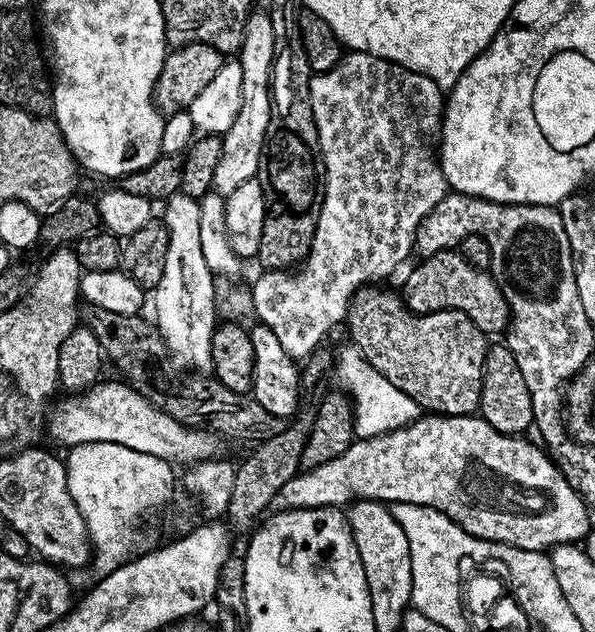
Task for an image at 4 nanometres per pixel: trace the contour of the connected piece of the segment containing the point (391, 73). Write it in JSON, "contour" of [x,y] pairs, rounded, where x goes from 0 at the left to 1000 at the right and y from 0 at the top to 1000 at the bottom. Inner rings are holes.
{"contour":[[[590,81],[578,85],[570,95],[570,101],[551,112],[539,112],[523,120],[523,165],[526,166],[526,185],[533,198],[533,217],[536,218],[536,234],[543,244],[543,259],[550,269],[546,293],[543,294],[543,323],[536,348],[529,358],[529,367],[523,377],[523,392],[516,408],[509,411],[501,426],[484,426],[479,429],[440,430],[442,437],[418,454],[422,462],[422,483],[425,498],[430,498],[434,509],[444,517],[459,521],[459,528],[466,532],[466,540],[472,540],[472,552],[486,559],[486,565],[497,571],[514,570],[538,547],[536,543],[550,530],[555,517],[563,517],[578,509],[583,503],[583,489],[590,483],[590,472],[603,459],[618,451],[635,449],[649,443],[666,418],[681,413],[692,402],[697,388],[697,370],[704,361],[704,353],[723,337],[728,329],[755,307],[751,282],[745,277],[745,269],[734,250],[734,215],[741,207],[741,190],[748,168],[748,147],[721,122],[714,122],[699,112],[681,109],[674,103],[657,100],[650,93],[642,93],[632,87],[622,87],[612,81]]]}

